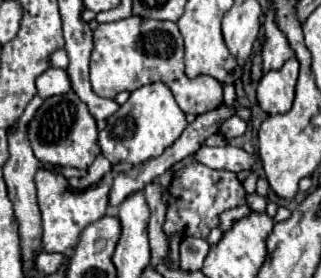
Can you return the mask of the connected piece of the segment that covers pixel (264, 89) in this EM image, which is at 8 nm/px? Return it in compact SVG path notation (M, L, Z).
M290 58L282 70L266 72L262 76L258 82L258 104L266 114L286 114L292 108L298 68L298 60Z

